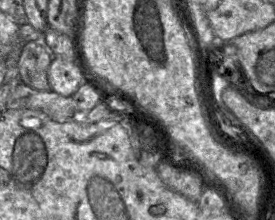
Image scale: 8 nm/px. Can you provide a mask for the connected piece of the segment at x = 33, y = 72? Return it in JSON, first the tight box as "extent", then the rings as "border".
{"extent":[18,41,52,91],"border":[[[42,41],[25,42],[18,61],[20,81],[35,90],[50,91],[48,69],[52,59]]]}

